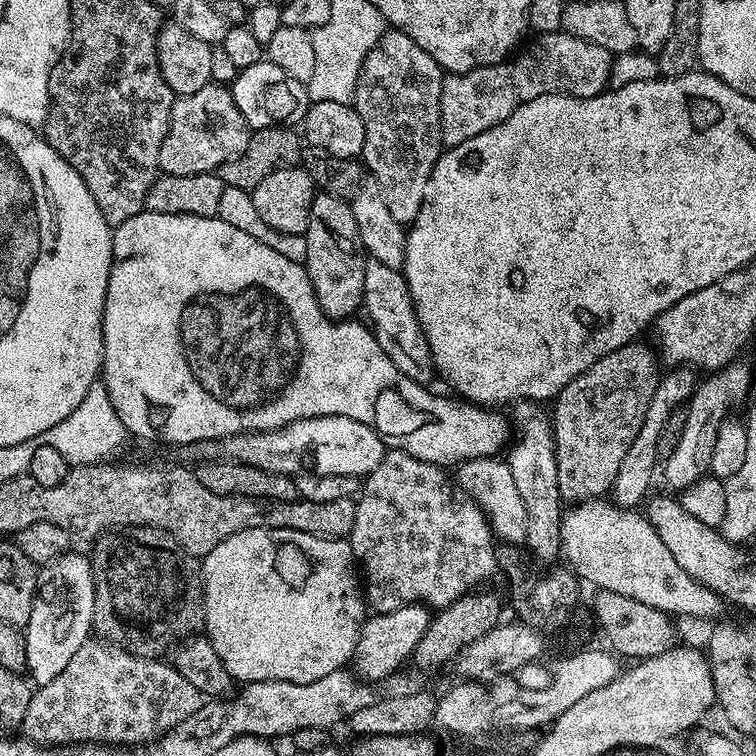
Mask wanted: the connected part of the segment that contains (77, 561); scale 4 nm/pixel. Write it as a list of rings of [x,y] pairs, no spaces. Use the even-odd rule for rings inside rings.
[[[69,550],[57,560],[43,565],[36,574],[36,597],[32,599],[30,622],[24,625],[22,631],[26,642],[26,672],[33,685],[39,686],[46,682],[54,682],[62,670],[74,658],[78,646],[82,646],[93,635],[92,615],[94,614],[94,578],[92,577],[92,562],[87,555],[79,556],[75,550]]]

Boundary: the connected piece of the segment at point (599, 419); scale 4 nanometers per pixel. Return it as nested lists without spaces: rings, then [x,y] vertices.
[[[633,342],[606,354],[594,366],[590,366],[578,378],[574,378],[559,392],[551,409],[552,436],[556,440],[556,461],[558,462],[558,490],[561,501],[575,506],[586,500],[599,500],[607,497],[612,483],[622,465],[622,458],[634,443],[655,388],[662,377],[662,364],[657,353],[641,342]]]

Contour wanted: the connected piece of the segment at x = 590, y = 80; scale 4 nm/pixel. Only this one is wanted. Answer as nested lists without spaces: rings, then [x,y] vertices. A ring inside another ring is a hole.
[[[542,32],[528,49],[517,51],[501,64],[445,75],[440,99],[440,138],[448,148],[458,146],[474,134],[482,134],[510,118],[518,106],[546,94],[590,98],[609,87],[613,53],[574,38],[569,32]]]

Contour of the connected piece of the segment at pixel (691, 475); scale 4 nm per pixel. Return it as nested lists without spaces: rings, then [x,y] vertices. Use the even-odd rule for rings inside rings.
[[[733,362],[728,364],[725,368],[720,369],[719,372],[713,372],[707,377],[708,381],[701,383],[695,389],[690,400],[686,404],[688,410],[688,417],[684,420],[684,429],[680,432],[680,437],[676,440],[676,445],[672,448],[672,453],[668,456],[662,464],[662,476],[664,472],[664,480],[670,487],[676,488],[672,490],[683,490],[688,488],[696,480],[700,480],[703,476],[709,475],[708,467],[710,466],[710,454],[714,450],[714,438],[719,428],[724,425],[725,420],[729,419],[730,412],[728,408],[732,408],[748,391],[752,388],[752,372],[746,365],[741,362]]]

